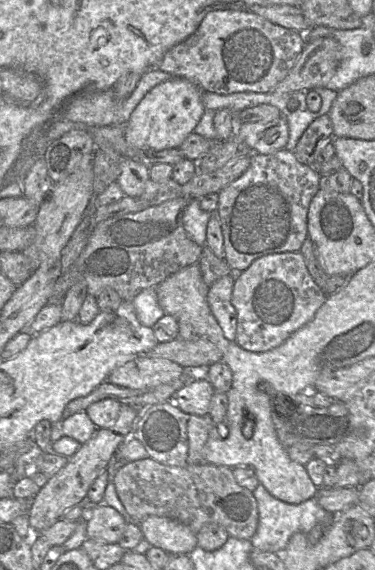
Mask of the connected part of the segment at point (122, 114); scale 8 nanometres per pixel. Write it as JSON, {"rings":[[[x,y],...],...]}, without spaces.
{"rings":[[[158,68],[149,69],[142,74],[133,92],[125,99],[115,97],[112,88],[106,91],[85,91],[77,94],[69,104],[64,119],[92,126],[123,126],[128,122],[133,110],[143,97],[156,85],[173,78]]]}

